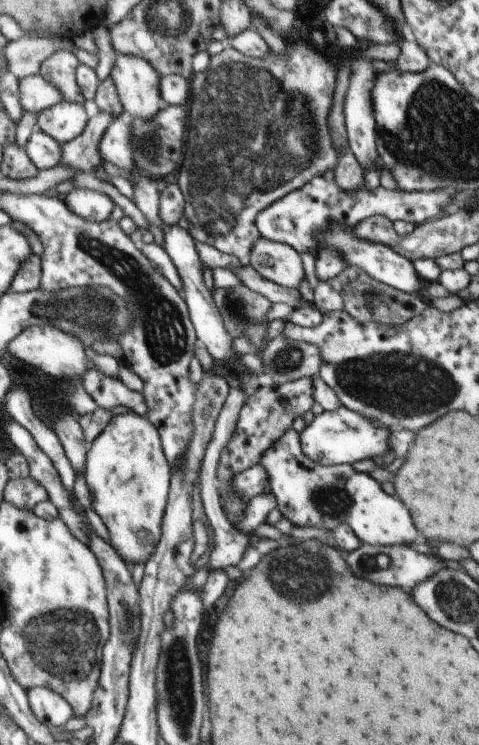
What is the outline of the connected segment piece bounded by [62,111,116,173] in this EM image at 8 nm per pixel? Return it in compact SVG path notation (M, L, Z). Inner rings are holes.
M99 111L88 119L86 130L62 144L62 165L72 167L76 172L93 173L95 167L103 163L99 144L107 128L116 120L110 113Z

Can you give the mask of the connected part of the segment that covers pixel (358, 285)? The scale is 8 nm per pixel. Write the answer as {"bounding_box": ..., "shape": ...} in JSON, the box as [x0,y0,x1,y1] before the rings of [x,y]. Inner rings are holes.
{"bounding_box":[328,266,427,327],"shape":[[[356,266],[346,267],[345,273],[332,277],[328,284],[342,296],[344,310],[361,323],[372,321],[397,327],[422,314],[427,307],[426,302],[418,295],[408,294],[381,283]]]}

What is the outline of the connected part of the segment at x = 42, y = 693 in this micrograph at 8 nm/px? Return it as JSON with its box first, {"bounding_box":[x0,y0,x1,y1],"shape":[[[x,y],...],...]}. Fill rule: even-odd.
{"bounding_box":[27,687,73,726],"shape":[[[32,687],[27,690],[29,707],[44,726],[62,726],[73,715],[73,708],[66,699],[48,687]]]}

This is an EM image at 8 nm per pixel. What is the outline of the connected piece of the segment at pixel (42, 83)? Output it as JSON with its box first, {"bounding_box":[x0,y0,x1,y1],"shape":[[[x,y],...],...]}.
{"bounding_box":[19,74,63,114],"shape":[[[40,74],[19,80],[19,91],[22,108],[37,114],[63,101],[60,89]]]}

